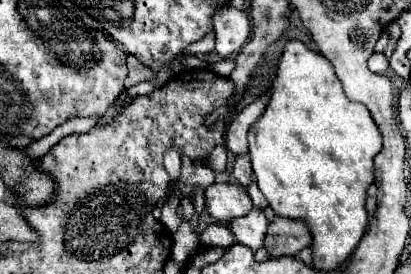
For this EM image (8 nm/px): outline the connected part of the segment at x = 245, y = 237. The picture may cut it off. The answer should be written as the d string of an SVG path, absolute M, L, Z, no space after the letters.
M252 208L252 212L244 218L236 218L228 224L230 232L234 234L234 240L238 244L248 246L252 252L256 252L258 248L264 246L264 236L266 236L266 228L268 228L268 220L264 216L262 210Z

